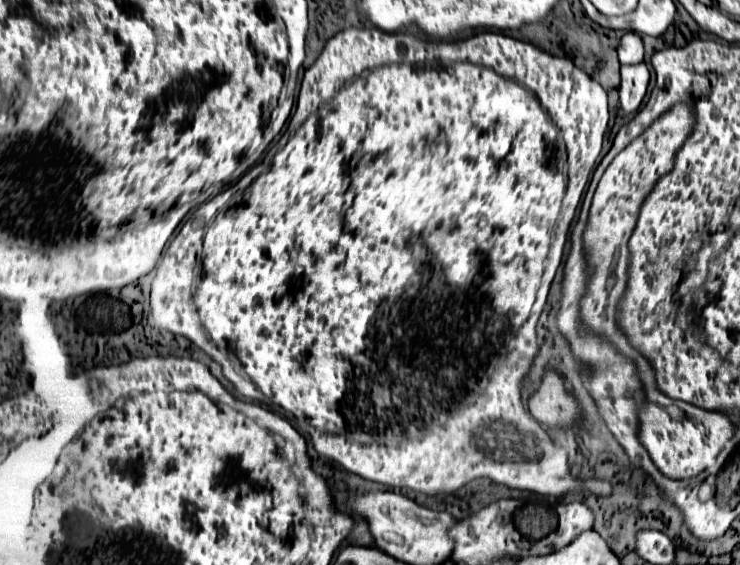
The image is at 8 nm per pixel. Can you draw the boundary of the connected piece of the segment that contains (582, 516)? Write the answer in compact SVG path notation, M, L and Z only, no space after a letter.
M578 501L556 503L556 515L558 515L558 527L548 535L548 537L554 537L556 549L568 545L578 533L592 529L592 523L594 523L592 511Z

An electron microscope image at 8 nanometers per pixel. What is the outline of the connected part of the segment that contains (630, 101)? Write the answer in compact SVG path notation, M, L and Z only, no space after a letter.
M644 63L638 65L624 65L620 69L622 83L620 83L620 107L624 113L636 113L646 89L648 89L648 67Z

